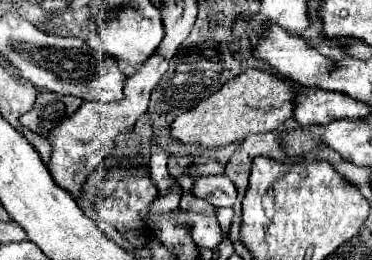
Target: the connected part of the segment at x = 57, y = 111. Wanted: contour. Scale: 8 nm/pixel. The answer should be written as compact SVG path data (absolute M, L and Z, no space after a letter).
M38 93L36 105L32 111L22 115L22 125L32 129L34 133L46 135L50 129L58 127L58 123L66 121L78 107L82 105L82 99L58 95L58 93Z

